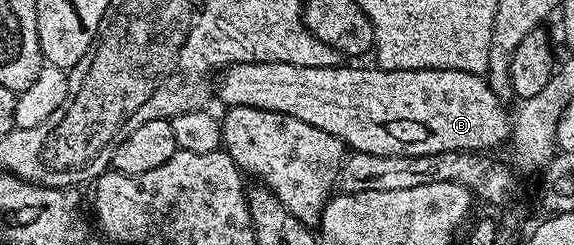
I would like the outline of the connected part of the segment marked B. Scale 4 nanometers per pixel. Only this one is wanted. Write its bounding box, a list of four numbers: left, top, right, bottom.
[216,61,512,155]

